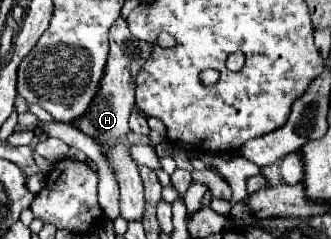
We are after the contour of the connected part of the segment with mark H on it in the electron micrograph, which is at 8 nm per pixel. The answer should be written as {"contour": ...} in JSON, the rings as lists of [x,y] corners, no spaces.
{"contour":[[[118,18],[114,22],[114,26],[110,28],[110,52],[108,52],[108,60],[106,60],[104,78],[98,86],[98,94],[94,96],[94,102],[90,104],[86,114],[82,114],[74,122],[70,122],[70,126],[78,128],[86,136],[94,138],[104,148],[104,156],[112,164],[116,182],[120,186],[120,216],[124,220],[142,220],[142,214],[144,214],[144,186],[142,186],[142,178],[138,174],[136,162],[130,156],[132,142],[128,138],[128,132],[130,132],[128,120],[136,106],[136,102],[134,102],[136,74],[146,64],[146,58],[150,58],[152,48],[154,46],[150,46],[150,42],[142,42],[142,40],[134,38],[128,30],[126,20]]]}

